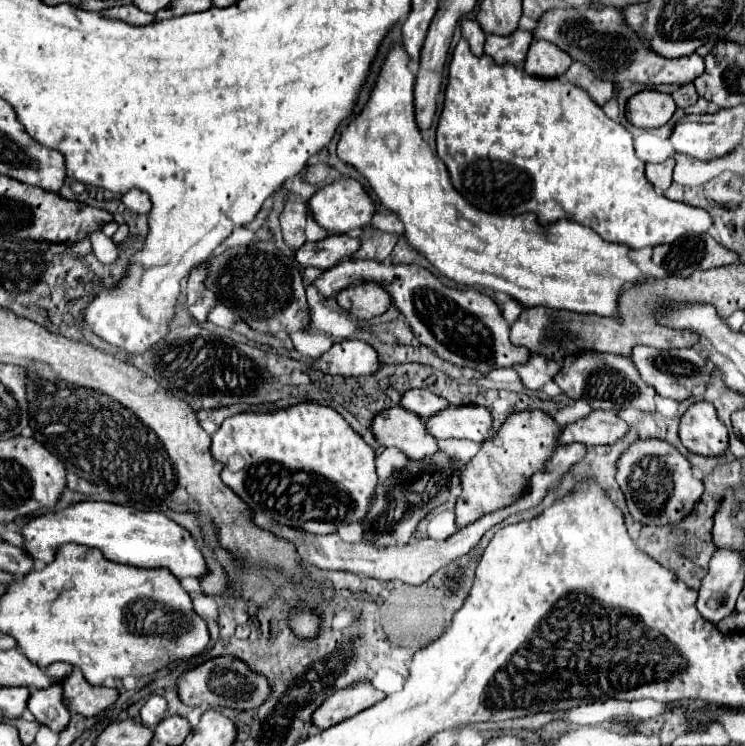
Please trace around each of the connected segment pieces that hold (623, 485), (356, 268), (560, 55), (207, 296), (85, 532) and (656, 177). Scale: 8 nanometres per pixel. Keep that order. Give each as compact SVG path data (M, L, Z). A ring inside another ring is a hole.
M635 440L617 460L617 484L625 494L631 516L643 524L675 524L693 510L695 502L703 494L703 482L693 476L693 468L687 458L663 440Z
M345 260L343 264L325 270L313 284L325 298L329 298L359 282L375 282L385 288L399 312L407 318L415 338L451 364L487 374L493 368L521 364L529 358L527 348L513 346L509 342L509 324L503 320L499 306L487 294L475 288L449 288L421 266L387 266L373 260Z
M537 40L531 44L523 68L531 76L541 78L559 78L571 66L571 58L567 52L561 52L555 44L545 40Z
M207 266L195 268L193 274L189 274L189 282L187 282L187 290L185 290L185 294L187 294L185 306L197 322L205 322L211 306L217 302L217 296L203 286L205 274L207 274Z
M87 500L67 506L65 510L45 512L31 518L21 528L21 536L23 536L21 548L33 560L45 564L53 560L57 546L73 542L97 548L107 560L119 564L131 564L139 568L169 568L171 574L177 578L185 576L199 578L201 574L205 574L203 554L195 544L195 540L191 538L191 534L161 512L145 512L131 506Z
M667 158L661 164L647 164L645 166L645 174L647 174L647 180L655 186L655 190L663 192L663 190L667 190L671 186L673 168L675 168L675 160Z

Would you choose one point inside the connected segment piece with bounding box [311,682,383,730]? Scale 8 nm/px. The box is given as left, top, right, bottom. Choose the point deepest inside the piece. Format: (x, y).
(346, 703)

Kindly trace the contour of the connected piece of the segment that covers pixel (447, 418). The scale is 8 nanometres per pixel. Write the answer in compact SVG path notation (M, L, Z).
M449 406L425 420L427 432L437 440L465 438L483 442L491 430L491 414L479 414L481 406Z

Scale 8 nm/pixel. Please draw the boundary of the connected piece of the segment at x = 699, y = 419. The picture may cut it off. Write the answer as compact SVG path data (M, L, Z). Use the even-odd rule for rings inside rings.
M695 402L693 406L687 408L687 412L681 416L679 424L679 438L683 446L699 456L719 456L727 450L729 438L727 438L727 428L725 424L717 418L717 410L709 402Z

